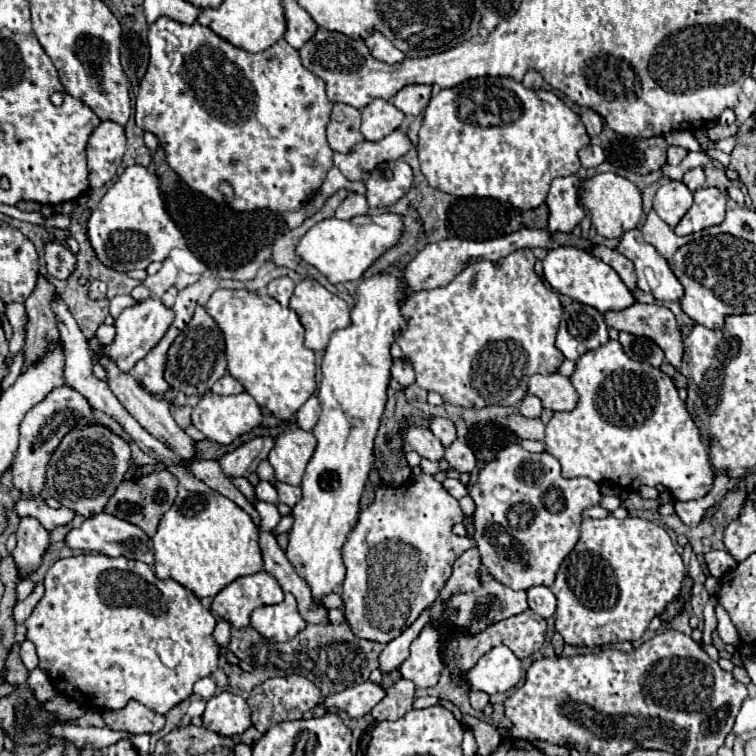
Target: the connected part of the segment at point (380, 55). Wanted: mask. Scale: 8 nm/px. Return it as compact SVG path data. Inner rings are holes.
M373 32L367 40L365 40L367 48L371 50L371 56L381 60L381 62L387 62L387 64L397 64L397 62L403 62L405 60L405 54L401 50L397 50L391 40L387 40L381 32Z

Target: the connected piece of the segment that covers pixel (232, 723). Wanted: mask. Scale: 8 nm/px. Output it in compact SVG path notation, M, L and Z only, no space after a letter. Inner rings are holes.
M221 692L207 700L203 726L223 736L243 734L251 726L251 708L241 696Z

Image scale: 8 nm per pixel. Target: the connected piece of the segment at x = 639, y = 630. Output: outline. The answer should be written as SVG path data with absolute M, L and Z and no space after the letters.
M607 516L603 520L585 518L581 526L581 538L575 550L563 560L555 584L551 592L557 598L557 612L555 612L555 630L563 636L565 644L571 646L605 646L615 642L635 642L639 640L651 618L661 616L663 610L673 602L673 598L681 590L681 582L685 578L685 564L675 550L669 534L655 522L643 518L617 520Z

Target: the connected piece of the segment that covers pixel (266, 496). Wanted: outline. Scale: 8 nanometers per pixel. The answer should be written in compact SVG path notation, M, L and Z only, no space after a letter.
M259 480L259 484L255 486L255 492L257 492L257 498L259 498L259 500L263 500L263 502L271 502L271 504L275 504L275 506L279 504L275 484L265 482L265 480Z

